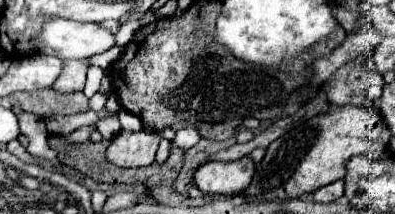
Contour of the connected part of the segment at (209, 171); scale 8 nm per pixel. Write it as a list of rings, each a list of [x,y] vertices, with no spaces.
[[[250,156],[232,162],[210,160],[196,168],[194,182],[202,192],[212,194],[238,194],[242,192],[254,176],[254,162]]]

